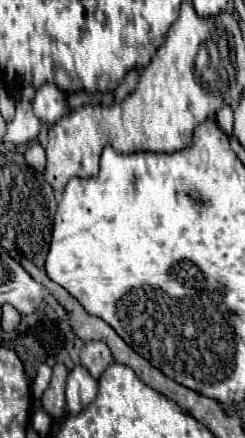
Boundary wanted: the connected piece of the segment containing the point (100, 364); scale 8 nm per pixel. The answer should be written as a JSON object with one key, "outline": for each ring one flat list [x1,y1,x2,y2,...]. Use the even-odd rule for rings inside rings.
{"outline":[[87,342,81,348,81,366,87,368,87,372,97,380,105,368,113,362,111,350,103,342]]}

